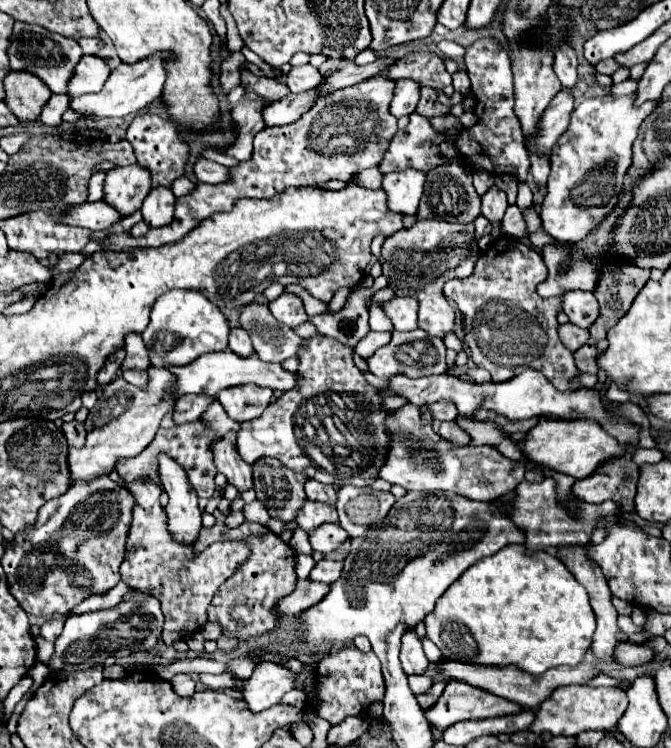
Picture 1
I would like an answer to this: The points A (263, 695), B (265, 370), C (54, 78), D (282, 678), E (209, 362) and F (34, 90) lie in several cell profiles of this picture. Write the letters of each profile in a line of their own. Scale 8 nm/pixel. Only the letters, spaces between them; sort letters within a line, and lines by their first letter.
A D
B E
C
F

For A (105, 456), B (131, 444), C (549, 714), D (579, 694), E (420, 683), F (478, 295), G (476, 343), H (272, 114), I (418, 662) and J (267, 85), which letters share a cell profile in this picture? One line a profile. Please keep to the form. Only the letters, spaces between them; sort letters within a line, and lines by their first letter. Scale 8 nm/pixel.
A B
C D
E
F G
H
I
J

